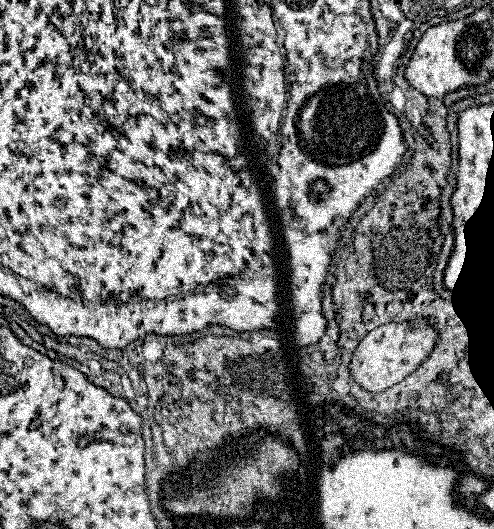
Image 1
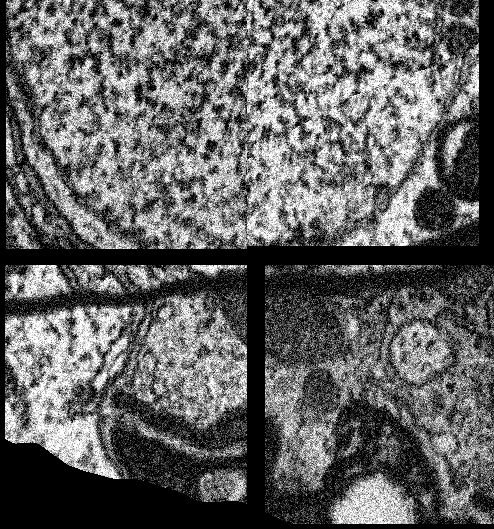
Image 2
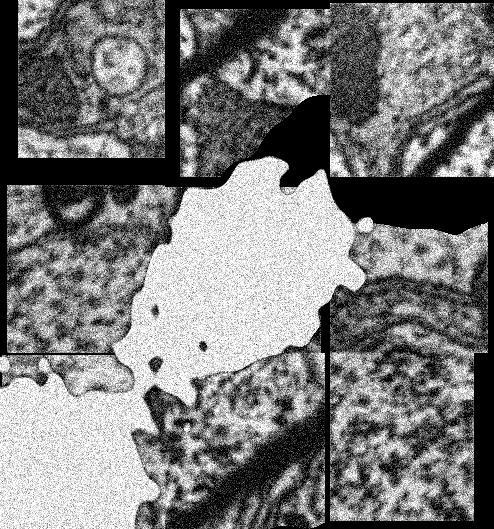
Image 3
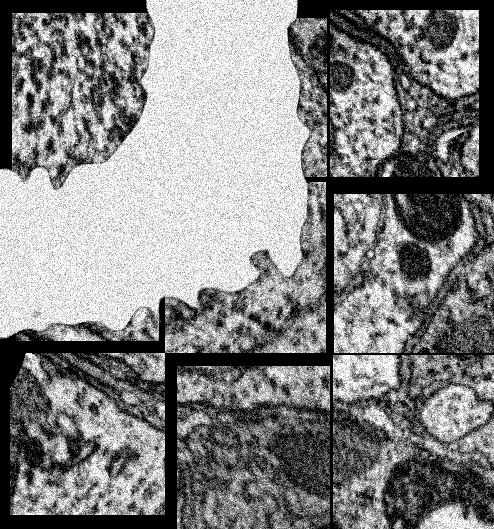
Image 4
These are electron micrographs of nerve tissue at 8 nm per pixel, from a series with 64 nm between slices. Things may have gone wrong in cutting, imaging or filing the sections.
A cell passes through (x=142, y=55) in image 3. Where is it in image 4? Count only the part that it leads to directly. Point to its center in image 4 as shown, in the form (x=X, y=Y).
(x=454, y=412)

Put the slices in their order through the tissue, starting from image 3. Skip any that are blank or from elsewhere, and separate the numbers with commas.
3, 2, 4, 1

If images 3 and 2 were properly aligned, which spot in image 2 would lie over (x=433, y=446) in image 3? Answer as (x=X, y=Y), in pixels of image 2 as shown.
(x=214, y=36)

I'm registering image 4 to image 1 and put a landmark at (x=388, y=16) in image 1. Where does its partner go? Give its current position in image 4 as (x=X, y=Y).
(x=413, y=110)

